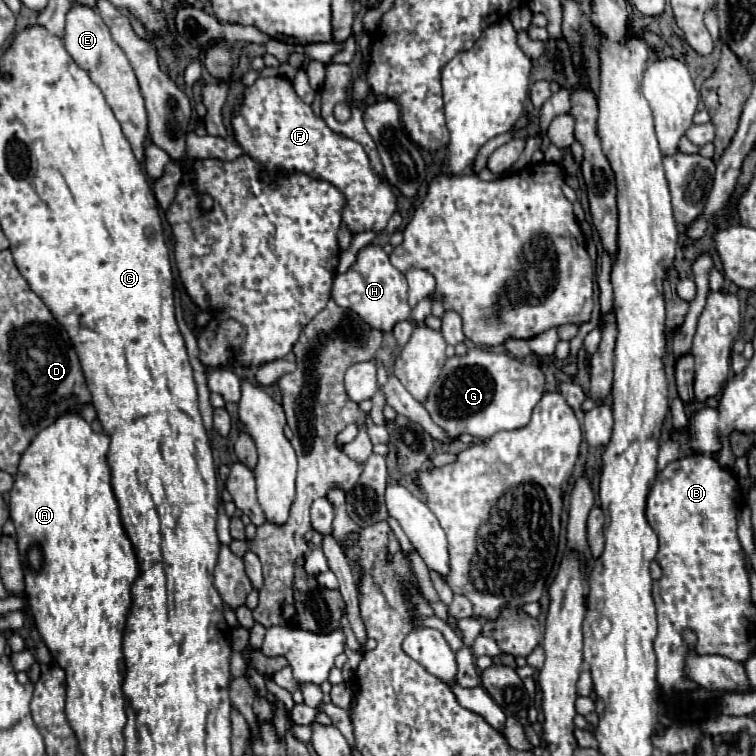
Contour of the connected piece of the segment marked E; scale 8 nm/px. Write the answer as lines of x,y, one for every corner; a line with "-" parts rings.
73,4
67,12
67,28
65,28
65,48
69,56
81,66
85,72
89,72
89,78
101,88
103,96
107,98
107,104
111,106
115,118
121,124
121,130
125,138
129,140
133,154
139,162
143,162
143,140
147,134
147,112
143,106
143,96
139,90
139,82
135,78
135,72
125,56
121,52
121,46
113,40
107,24
101,20
101,14
89,6

